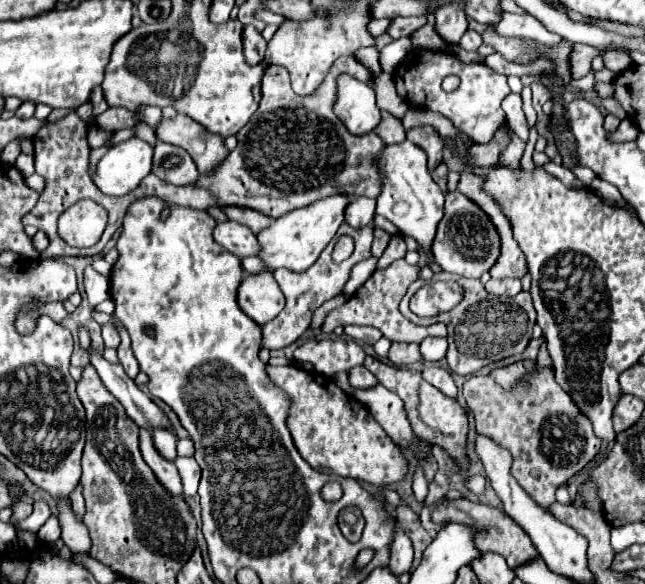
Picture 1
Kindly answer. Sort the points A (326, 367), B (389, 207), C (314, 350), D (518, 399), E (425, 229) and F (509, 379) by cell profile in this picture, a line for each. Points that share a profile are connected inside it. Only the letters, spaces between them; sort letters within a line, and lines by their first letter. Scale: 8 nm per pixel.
A C
B E
D
F

